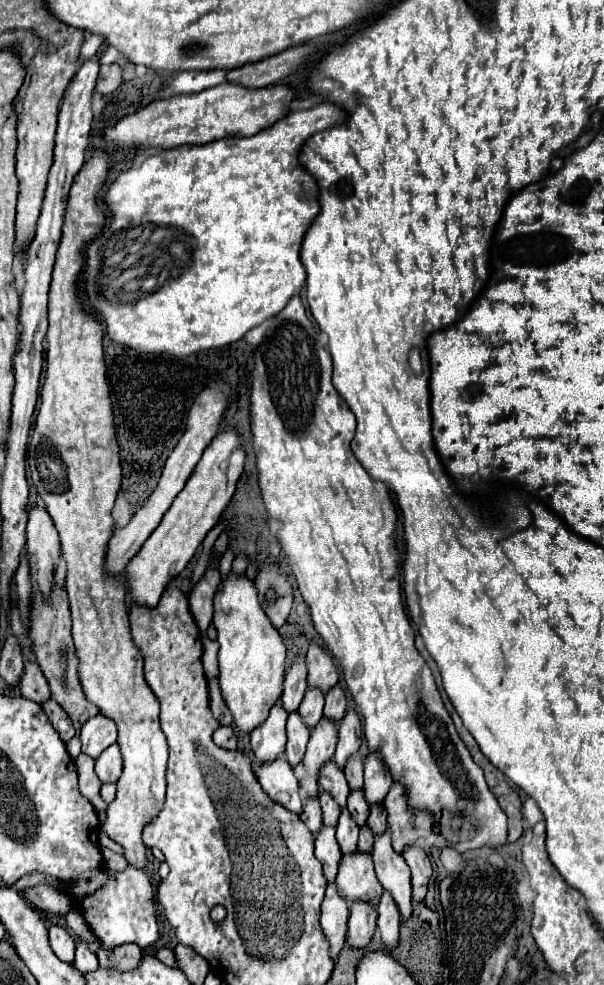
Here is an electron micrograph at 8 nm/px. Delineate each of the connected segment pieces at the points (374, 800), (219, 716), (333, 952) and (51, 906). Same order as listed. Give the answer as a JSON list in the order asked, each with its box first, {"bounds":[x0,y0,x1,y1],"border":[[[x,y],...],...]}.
[{"bounds":[364,753,392,805],"border":[[[370,753],[364,761],[364,793],[368,805],[382,805],[392,785],[390,771],[386,769],[382,757]]]},{"bounds":[208,678,233,725],"border":[[[218,678],[208,680],[208,694],[210,700],[209,706],[213,717],[220,725],[231,725],[233,723],[233,718],[222,697]]]},{"bounds":[320,883,350,963],"border":[[[330,883],[328,889],[326,889],[326,897],[324,897],[324,901],[322,901],[320,927],[322,927],[322,931],[324,931],[324,935],[326,935],[328,943],[330,943],[330,957],[334,959],[334,963],[336,963],[336,959],[338,959],[342,947],[344,947],[344,941],[346,941],[346,923],[348,923],[348,913],[350,913],[348,907],[350,907],[348,901],[344,901],[344,899],[338,895],[334,883]]]},{"bounds":[24,885,70,915],"border":[[[50,885],[26,887],[24,897],[30,905],[34,905],[40,911],[50,911],[50,913],[60,913],[60,915],[66,915],[70,911],[68,897]]]}]

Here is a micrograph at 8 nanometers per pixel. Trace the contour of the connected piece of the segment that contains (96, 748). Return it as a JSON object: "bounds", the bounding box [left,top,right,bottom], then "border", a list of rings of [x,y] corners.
{"bounds":[80,715,116,759],"border":[[[96,715],[88,719],[88,723],[80,731],[80,741],[82,741],[82,753],[90,755],[92,759],[98,759],[104,749],[116,743],[114,721],[104,715]]]}

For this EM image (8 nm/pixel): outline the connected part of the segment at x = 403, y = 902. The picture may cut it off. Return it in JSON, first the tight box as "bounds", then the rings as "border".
{"bounds":[372,831,412,921],"border":[[[390,831],[376,837],[372,859],[374,859],[374,865],[376,865],[378,881],[394,897],[394,903],[400,911],[400,919],[406,921],[412,915],[410,867],[404,861],[404,857],[392,849]]]}

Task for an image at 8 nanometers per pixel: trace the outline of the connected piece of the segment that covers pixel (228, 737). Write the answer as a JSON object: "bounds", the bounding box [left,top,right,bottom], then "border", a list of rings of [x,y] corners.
{"bounds":[214,727,236,749],"border":[[[218,727],[214,731],[214,743],[222,749],[236,749],[236,737],[232,727]]]}

